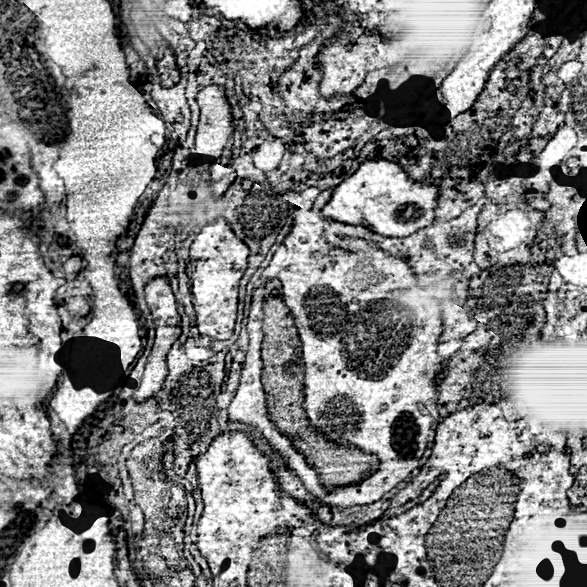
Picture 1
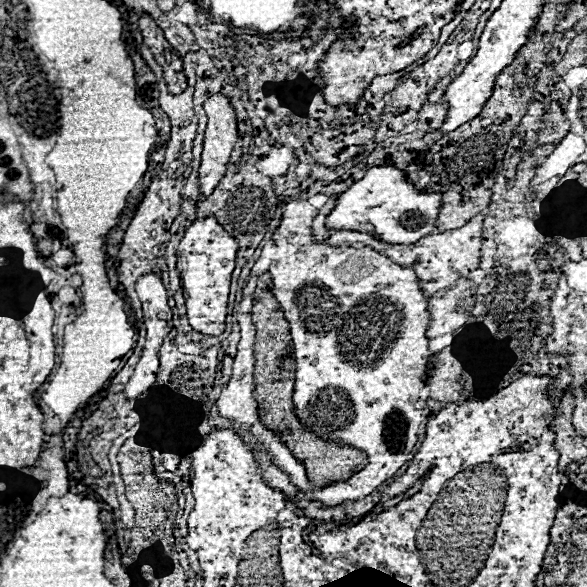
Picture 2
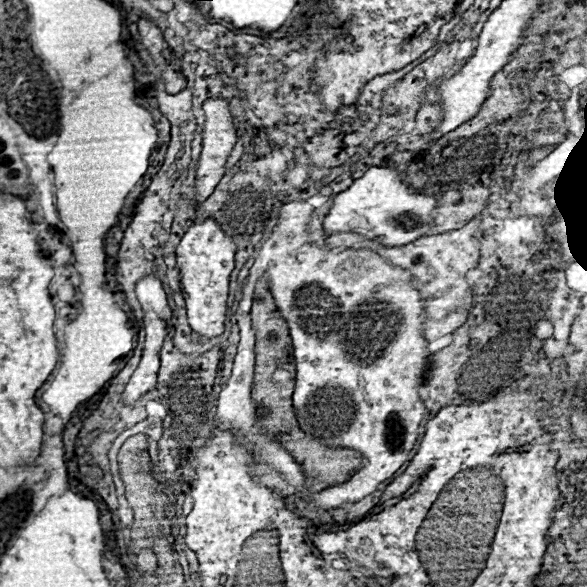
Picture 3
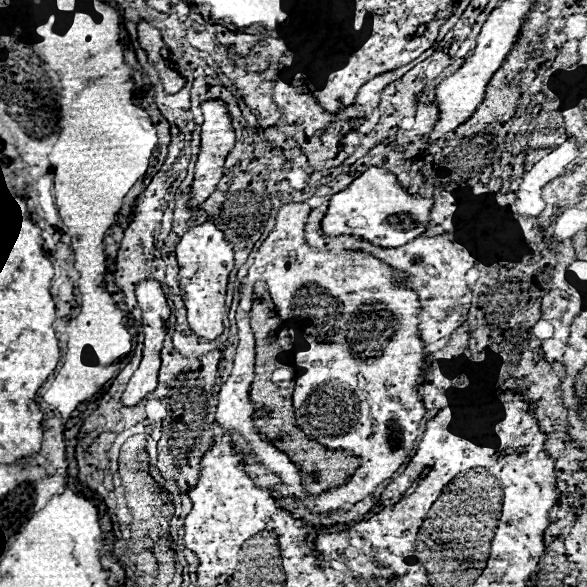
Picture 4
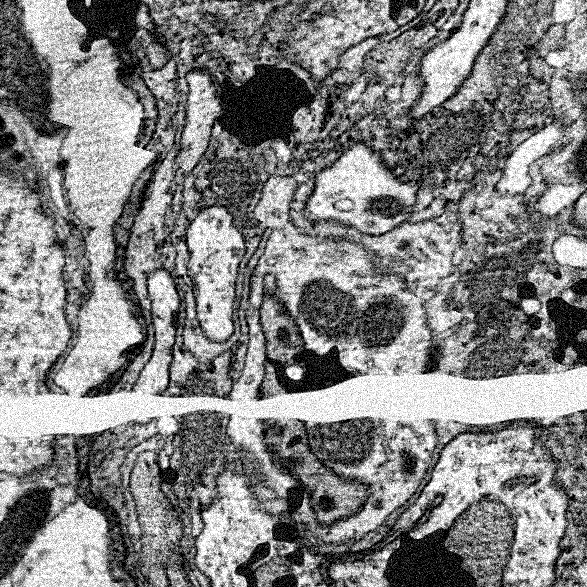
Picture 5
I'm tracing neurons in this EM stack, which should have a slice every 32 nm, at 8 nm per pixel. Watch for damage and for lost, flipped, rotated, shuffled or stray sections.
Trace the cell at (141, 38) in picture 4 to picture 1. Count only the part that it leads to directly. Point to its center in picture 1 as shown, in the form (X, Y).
(145, 30)

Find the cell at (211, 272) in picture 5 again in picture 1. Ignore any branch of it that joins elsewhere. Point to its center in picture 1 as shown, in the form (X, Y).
(218, 259)

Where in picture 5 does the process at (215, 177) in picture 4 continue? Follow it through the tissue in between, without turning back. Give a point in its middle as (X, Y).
(202, 107)

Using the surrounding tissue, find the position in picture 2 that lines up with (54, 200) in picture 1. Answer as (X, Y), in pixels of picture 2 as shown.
(45, 194)

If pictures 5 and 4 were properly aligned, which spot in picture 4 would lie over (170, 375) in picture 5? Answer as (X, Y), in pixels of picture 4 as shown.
(159, 378)

